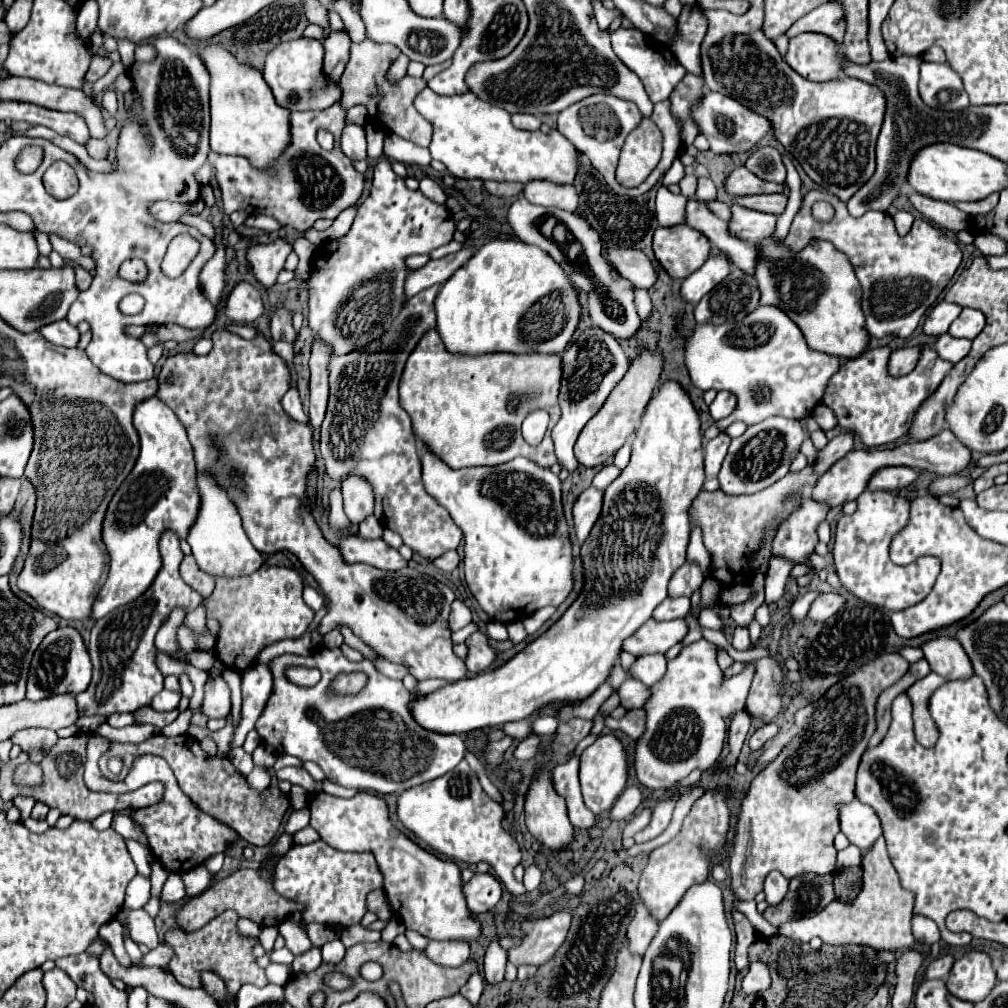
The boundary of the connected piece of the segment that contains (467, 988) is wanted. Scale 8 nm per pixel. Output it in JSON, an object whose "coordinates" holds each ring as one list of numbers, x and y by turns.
{"coordinates":[[471,976,471,978,467,980,467,984,465,984,459,992,461,992,465,998,469,998,469,1002,477,1004,477,1002,479,1002,479,998,481,998,483,986,485,986,485,982,483,982,483,978,481,978,481,976]]}

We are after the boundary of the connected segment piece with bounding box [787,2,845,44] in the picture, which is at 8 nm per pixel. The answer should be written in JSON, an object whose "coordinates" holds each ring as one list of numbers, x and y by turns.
{"coordinates":[[821,4,815,10,811,10,809,14,805,14,803,18,799,18,789,30,787,36,793,38,795,34,801,32,821,32,821,34,829,34,831,38,837,40,837,44,841,44,843,36,845,36,845,10,843,4]]}

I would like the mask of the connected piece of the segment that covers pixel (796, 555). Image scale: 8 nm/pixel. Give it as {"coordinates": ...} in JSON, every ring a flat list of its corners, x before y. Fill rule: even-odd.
{"coordinates":[[805,498,801,508,795,510,793,516,777,530,771,544,771,554,783,556,793,564,805,564,807,568,813,568,809,556,815,552,819,542,817,528,825,520,827,512,829,506,821,506,819,502]]}

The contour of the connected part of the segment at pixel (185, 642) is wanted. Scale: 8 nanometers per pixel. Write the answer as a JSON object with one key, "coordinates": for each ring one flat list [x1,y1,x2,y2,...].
{"coordinates":[[181,624,181,626,179,626,179,632,177,632,177,638,179,638,179,644,181,644,181,654,175,656,175,658,185,660,183,654,187,654,187,652,195,652,195,650,197,650,197,648,195,648,195,642,193,642,193,634]]}

